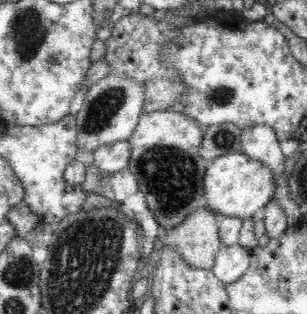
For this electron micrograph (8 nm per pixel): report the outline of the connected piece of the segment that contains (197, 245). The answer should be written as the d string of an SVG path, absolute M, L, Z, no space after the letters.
M205 205L191 211L191 214L177 226L163 231L160 236L164 247L177 247L185 261L196 268L212 269L219 249L219 211Z

